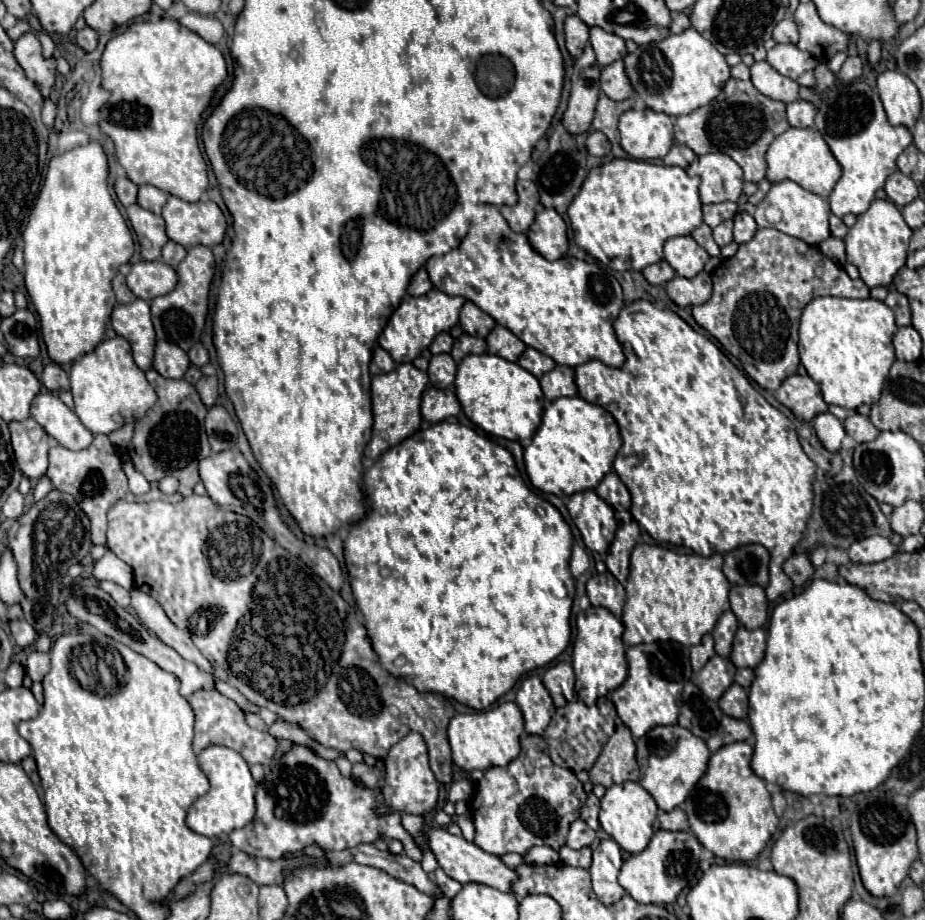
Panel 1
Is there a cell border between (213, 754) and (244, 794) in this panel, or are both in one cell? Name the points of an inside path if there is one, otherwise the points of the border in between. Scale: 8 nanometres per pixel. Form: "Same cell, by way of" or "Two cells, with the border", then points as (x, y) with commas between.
Same cell, by way of (246, 786)

